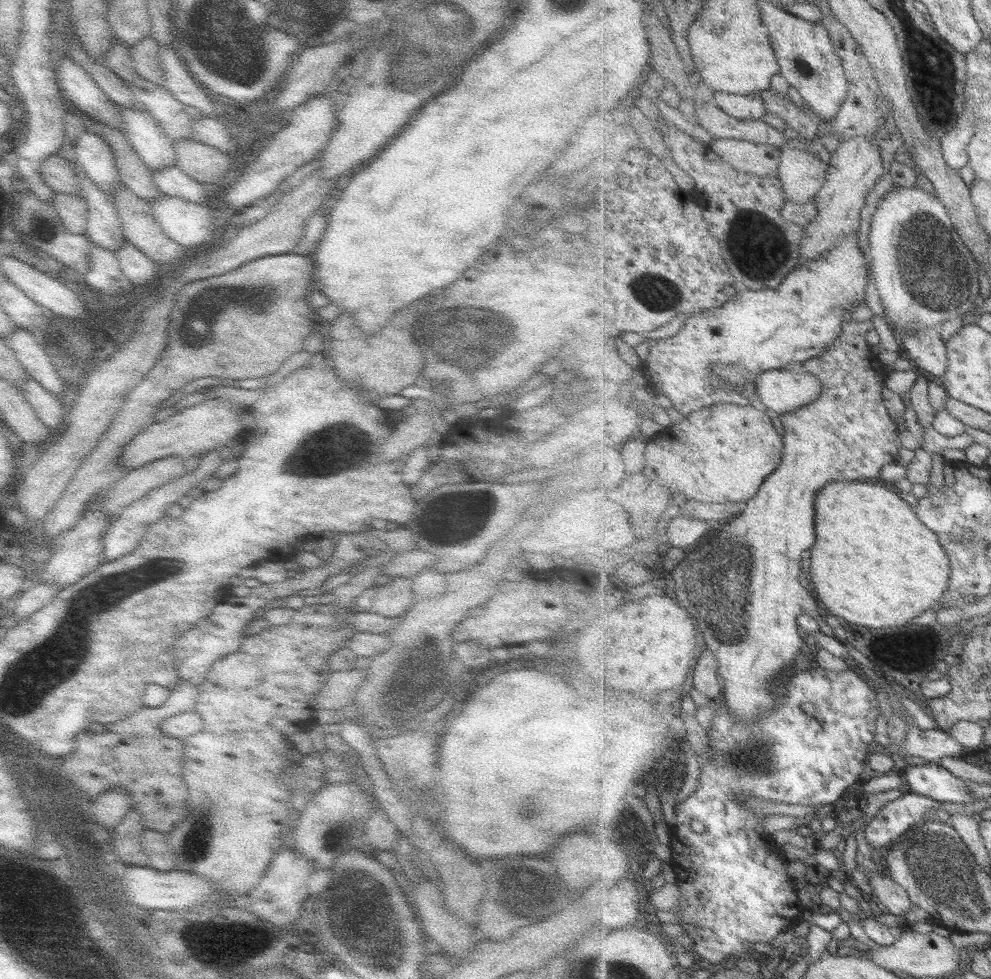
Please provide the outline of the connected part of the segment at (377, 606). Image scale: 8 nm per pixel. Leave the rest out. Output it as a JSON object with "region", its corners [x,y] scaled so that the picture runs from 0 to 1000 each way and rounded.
{"region":[[[399,588],[392,597],[381,599],[373,623],[398,631],[418,617],[416,590]]]}

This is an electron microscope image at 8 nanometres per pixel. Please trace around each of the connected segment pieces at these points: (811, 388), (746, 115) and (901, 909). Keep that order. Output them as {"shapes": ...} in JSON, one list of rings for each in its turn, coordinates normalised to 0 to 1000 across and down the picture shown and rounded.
{"shapes":[[[[779,378],[768,382],[763,388],[765,407],[787,424],[803,421],[823,411],[832,399],[830,390],[813,378],[804,380]]],[[[725,94],[721,98],[725,108],[735,116],[749,123],[765,123],[775,115],[773,103],[765,97],[746,97]]],[[[879,891],[878,903],[882,906],[882,914],[890,921],[897,932],[906,936],[911,936],[922,927],[917,911],[906,903],[900,896],[889,892],[884,894]]]]}

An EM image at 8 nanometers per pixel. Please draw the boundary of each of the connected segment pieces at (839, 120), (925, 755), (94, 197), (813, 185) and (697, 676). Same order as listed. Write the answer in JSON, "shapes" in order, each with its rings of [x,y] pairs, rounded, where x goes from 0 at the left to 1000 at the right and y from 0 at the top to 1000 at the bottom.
{"shapes":[[[[843,15],[842,17],[832,16],[829,25],[834,26],[834,29],[839,33],[840,41],[844,45],[843,48],[850,58],[856,82],[859,84],[857,99],[849,108],[850,112],[845,115],[843,123],[835,125],[841,131],[839,135],[846,140],[847,138],[850,139],[849,145],[863,139],[884,137],[888,131],[893,129],[894,116],[888,111],[884,101],[884,98],[890,96],[890,94],[887,82],[883,79],[880,64],[876,61],[875,54],[872,53],[860,32],[855,26],[846,21]]],[[[913,722],[909,731],[916,739],[918,748],[912,757],[912,764],[904,765],[898,761],[900,768],[912,768],[916,773],[928,773],[937,779],[948,778],[955,773],[972,774],[977,769],[978,765],[973,763],[971,758],[965,757],[957,748],[951,745],[930,746],[928,742],[921,740],[922,733]]],[[[73,165],[89,210],[89,229],[86,241],[97,250],[118,257],[125,248],[125,237],[121,221],[110,198],[90,183],[79,165]]],[[[805,150],[790,151],[786,181],[791,187],[794,206],[817,206],[836,186],[837,168],[823,157]]],[[[713,662],[698,686],[698,696],[703,705],[715,712],[717,717],[725,717],[731,712],[731,695],[726,685],[725,673]]]]}

